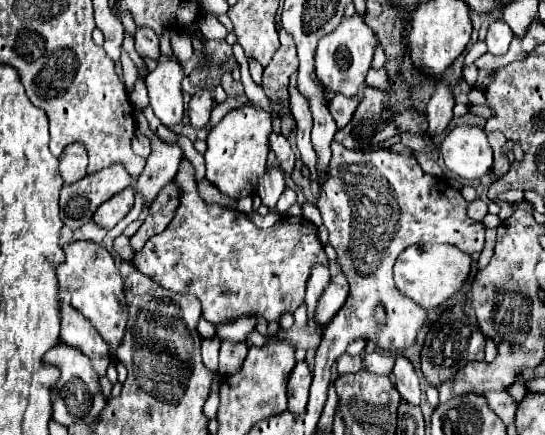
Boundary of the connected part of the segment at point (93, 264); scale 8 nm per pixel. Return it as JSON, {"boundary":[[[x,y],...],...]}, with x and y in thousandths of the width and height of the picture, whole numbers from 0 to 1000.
{"boundary":[[[141,552],[116,566],[119,607],[105,616],[105,639],[112,667],[119,667],[130,685],[130,703],[145,713],[182,763],[182,772],[200,791],[200,809],[211,814],[233,745],[233,694],[226,676],[226,634],[207,602],[207,589],[185,561]]]}

